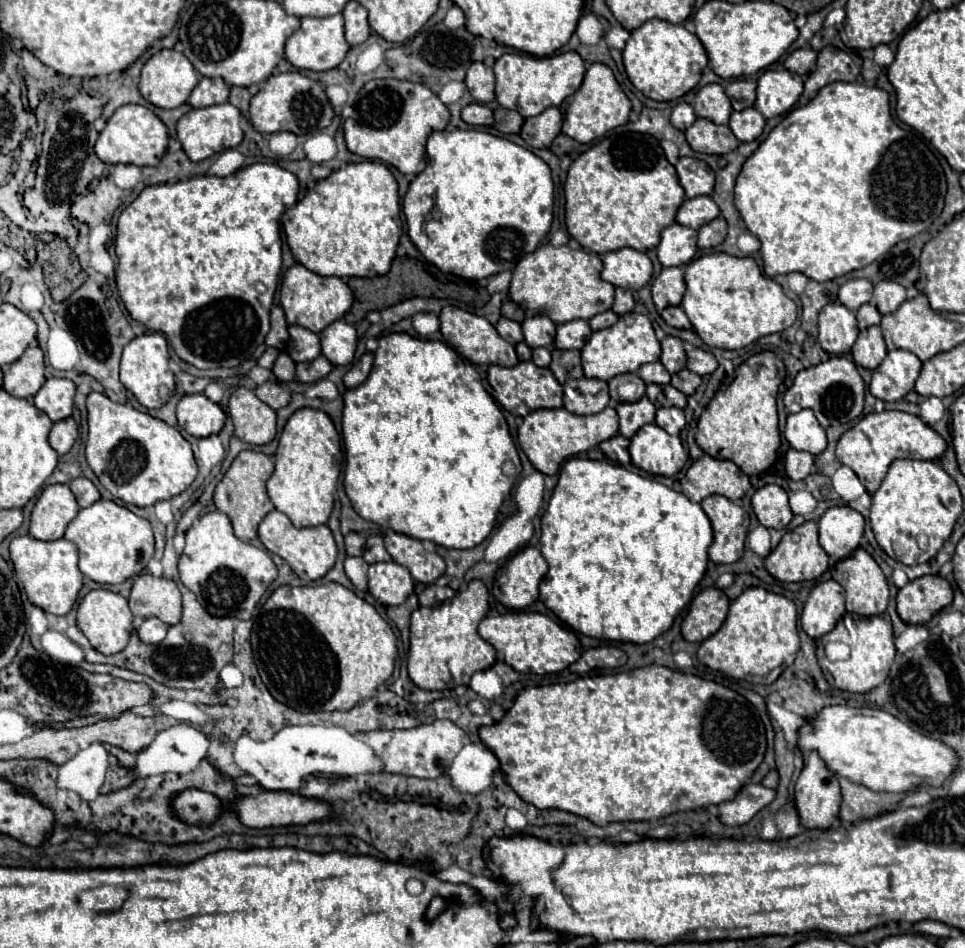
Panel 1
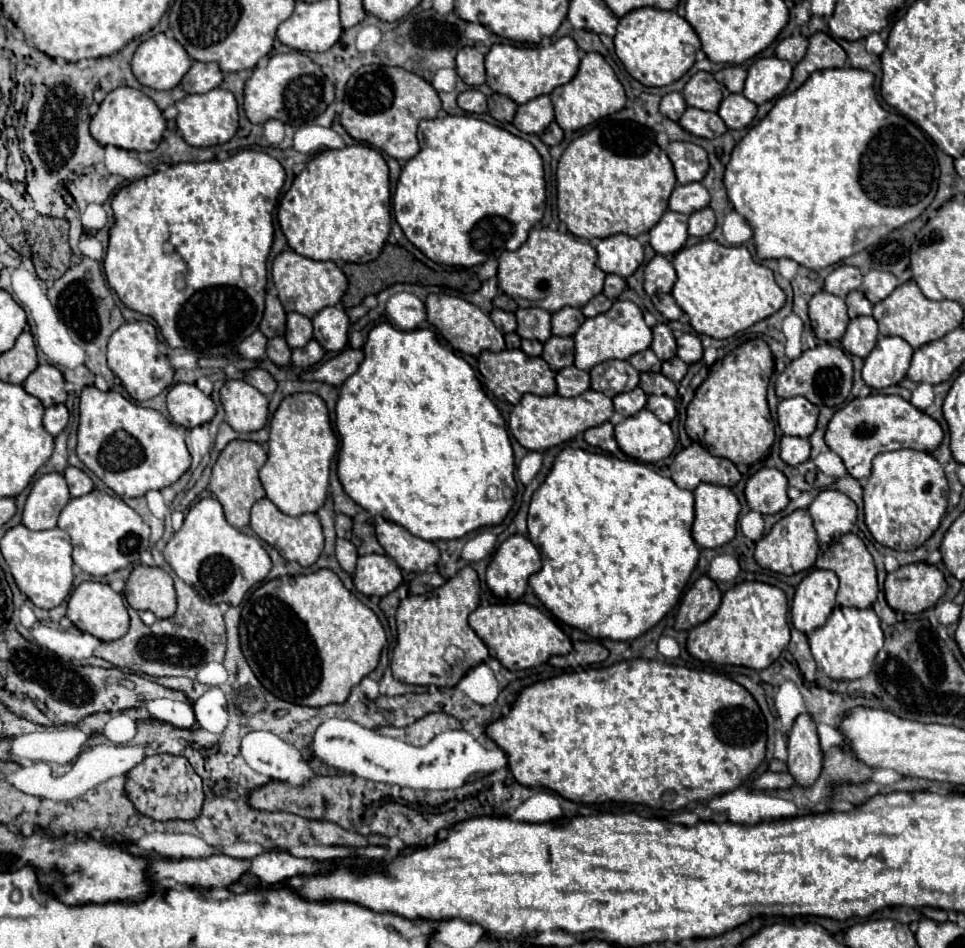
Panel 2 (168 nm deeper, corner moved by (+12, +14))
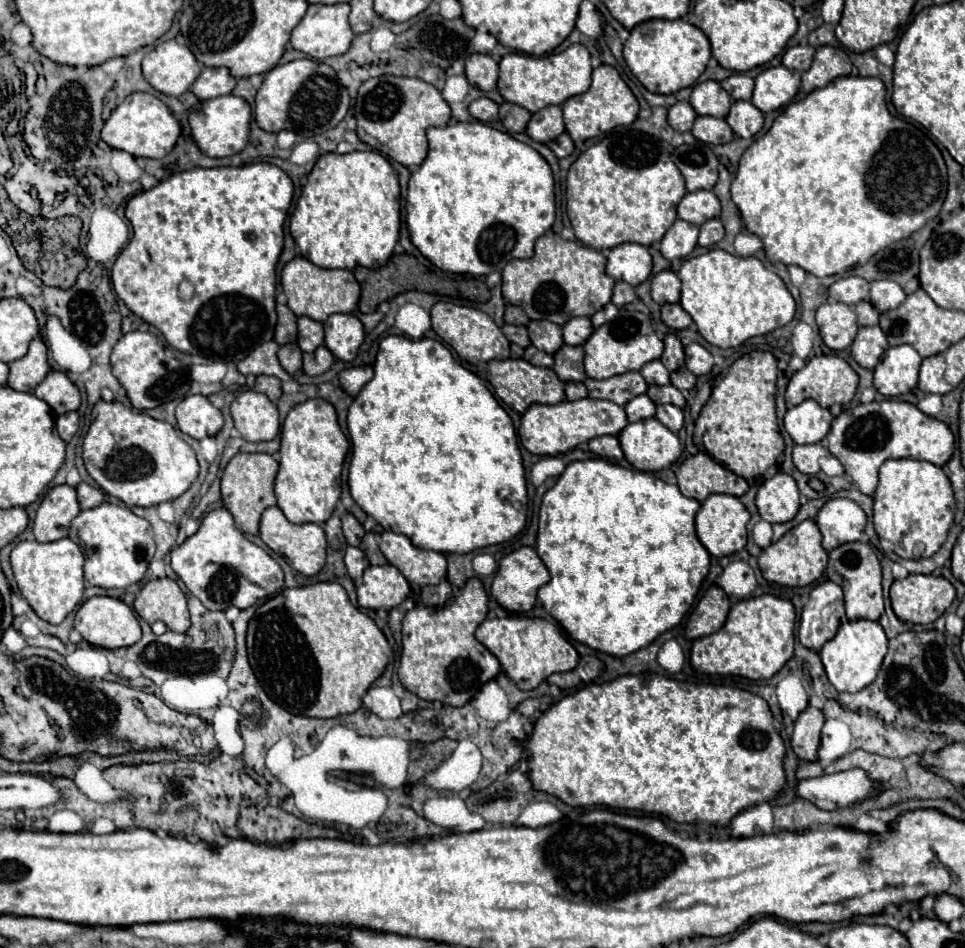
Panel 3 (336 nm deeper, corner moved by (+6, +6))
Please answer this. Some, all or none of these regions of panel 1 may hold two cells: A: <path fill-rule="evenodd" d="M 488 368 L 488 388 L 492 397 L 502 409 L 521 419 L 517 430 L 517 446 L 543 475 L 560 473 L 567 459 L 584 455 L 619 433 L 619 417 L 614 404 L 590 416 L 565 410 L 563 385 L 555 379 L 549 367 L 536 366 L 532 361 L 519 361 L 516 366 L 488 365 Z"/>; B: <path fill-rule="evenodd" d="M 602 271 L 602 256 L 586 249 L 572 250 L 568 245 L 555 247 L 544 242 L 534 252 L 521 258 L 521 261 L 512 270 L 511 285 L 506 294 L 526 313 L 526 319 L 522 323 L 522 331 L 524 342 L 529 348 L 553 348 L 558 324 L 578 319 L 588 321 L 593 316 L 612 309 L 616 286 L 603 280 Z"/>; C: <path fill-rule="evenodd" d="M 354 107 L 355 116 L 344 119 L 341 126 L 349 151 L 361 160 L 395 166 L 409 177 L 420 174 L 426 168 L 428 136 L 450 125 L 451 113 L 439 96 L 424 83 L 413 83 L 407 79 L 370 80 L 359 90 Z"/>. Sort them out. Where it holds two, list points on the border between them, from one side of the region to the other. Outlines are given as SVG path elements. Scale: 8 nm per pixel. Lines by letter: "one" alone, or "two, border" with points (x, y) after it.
A: two, border (562, 407), (533, 409), (520, 418)
B: two, border (526, 317), (543, 314), (557, 324)
C: one

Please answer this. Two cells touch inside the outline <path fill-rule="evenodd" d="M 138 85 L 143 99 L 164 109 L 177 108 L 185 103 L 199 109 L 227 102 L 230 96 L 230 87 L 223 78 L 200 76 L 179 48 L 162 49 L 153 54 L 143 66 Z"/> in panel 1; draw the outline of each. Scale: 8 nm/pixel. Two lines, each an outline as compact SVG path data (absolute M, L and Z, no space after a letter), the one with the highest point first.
M162 49L153 54L143 66L138 88L143 99L154 106L164 109L177 108L188 103L189 95L200 82L200 77L181 49Z
M200 77L200 82L189 95L188 104L192 108L202 108L227 102L230 87L223 78Z

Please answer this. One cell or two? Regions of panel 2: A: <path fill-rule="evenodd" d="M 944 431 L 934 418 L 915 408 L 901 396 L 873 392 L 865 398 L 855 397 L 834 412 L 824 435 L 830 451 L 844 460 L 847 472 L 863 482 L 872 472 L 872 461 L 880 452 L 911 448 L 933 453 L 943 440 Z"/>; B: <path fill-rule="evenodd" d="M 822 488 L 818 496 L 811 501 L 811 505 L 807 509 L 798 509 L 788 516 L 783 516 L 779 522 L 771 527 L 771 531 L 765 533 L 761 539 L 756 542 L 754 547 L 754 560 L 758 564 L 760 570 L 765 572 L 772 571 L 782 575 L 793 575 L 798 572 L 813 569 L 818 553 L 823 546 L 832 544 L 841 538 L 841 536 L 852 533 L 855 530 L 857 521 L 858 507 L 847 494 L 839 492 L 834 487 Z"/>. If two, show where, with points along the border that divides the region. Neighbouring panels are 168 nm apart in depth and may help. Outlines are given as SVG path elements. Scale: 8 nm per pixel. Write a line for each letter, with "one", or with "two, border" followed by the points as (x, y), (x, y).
A: one
B: two, border (806, 509), (811, 518), (812, 528), (816, 533), (817, 540), (822, 546)

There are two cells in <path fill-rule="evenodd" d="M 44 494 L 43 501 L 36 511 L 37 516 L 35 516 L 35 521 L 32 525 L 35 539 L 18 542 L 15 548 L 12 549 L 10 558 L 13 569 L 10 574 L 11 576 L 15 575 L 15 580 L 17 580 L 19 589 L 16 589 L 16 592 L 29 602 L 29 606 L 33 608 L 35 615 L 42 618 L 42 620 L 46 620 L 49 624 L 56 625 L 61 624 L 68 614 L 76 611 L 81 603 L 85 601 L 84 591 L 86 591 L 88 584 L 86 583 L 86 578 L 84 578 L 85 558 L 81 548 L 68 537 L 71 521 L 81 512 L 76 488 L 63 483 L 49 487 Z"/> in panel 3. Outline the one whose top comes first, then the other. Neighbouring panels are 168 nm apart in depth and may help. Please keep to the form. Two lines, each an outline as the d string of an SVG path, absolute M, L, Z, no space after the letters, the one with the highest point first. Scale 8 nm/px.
M63 483L44 494L32 525L34 538L42 543L68 538L71 521L81 512L76 488Z
M69 537L42 543L36 539L18 542L11 552L11 576L17 580L16 592L33 608L35 615L49 624L61 624L68 614L76 611L85 601L87 583L84 578L85 558L81 548Z

